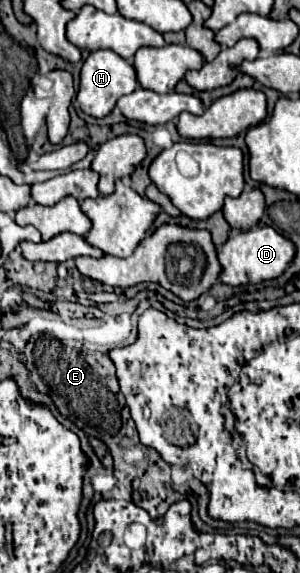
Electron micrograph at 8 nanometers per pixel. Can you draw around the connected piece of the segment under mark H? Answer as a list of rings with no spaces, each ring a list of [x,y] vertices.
[[[99,49],[99,51],[93,51],[81,67],[81,83],[77,91],[77,101],[83,113],[91,117],[107,117],[113,111],[117,99],[127,93],[133,93],[135,89],[137,89],[137,75],[135,75],[133,65],[129,65],[123,57],[119,57],[111,49]]]

